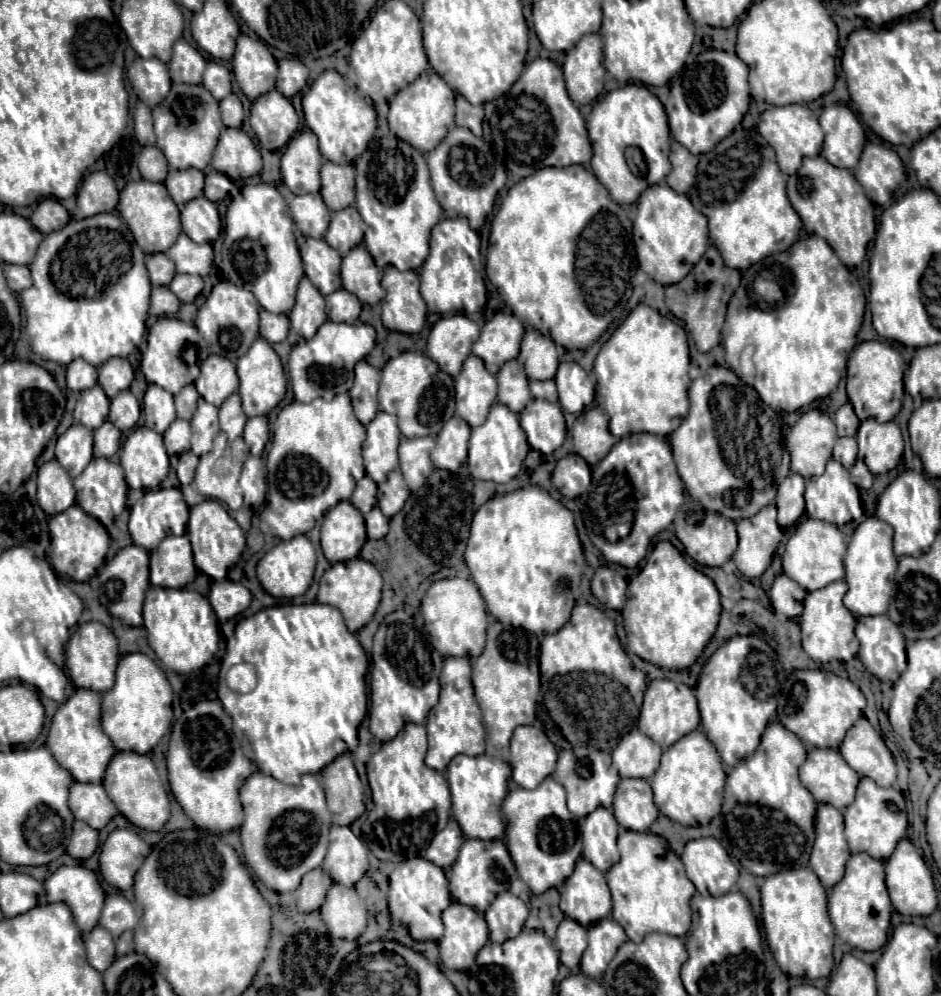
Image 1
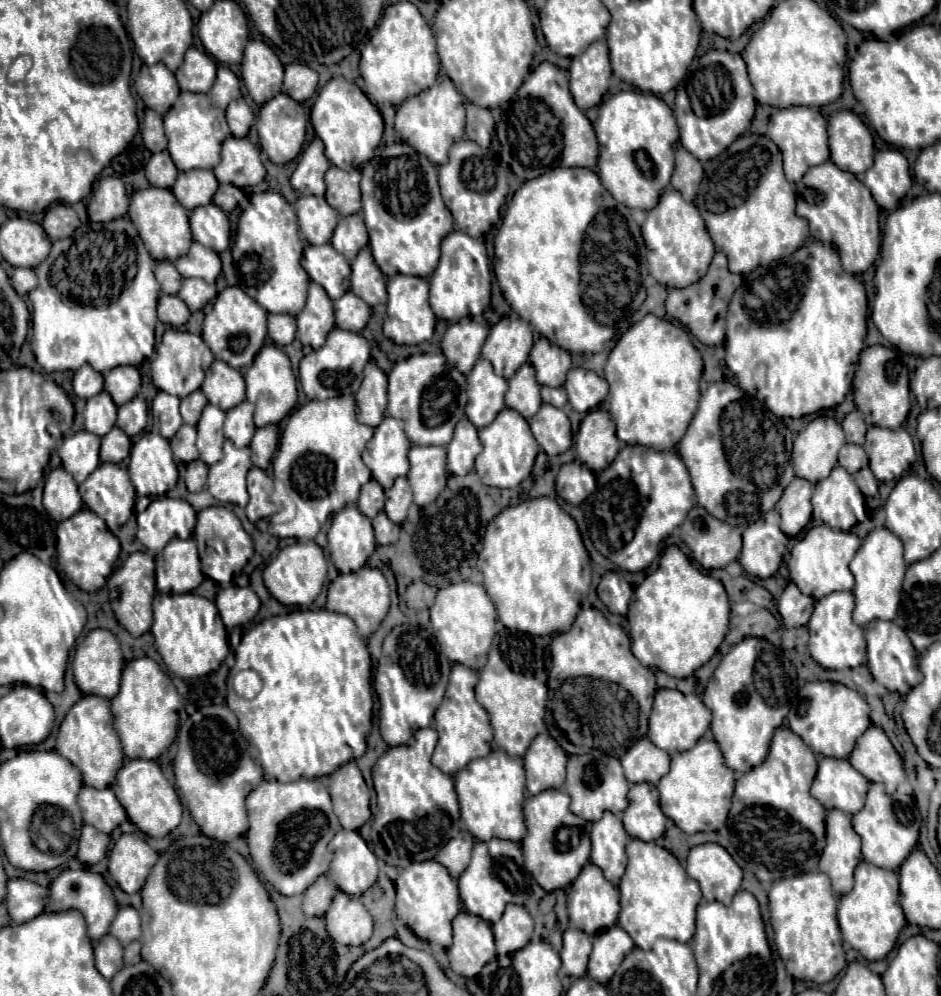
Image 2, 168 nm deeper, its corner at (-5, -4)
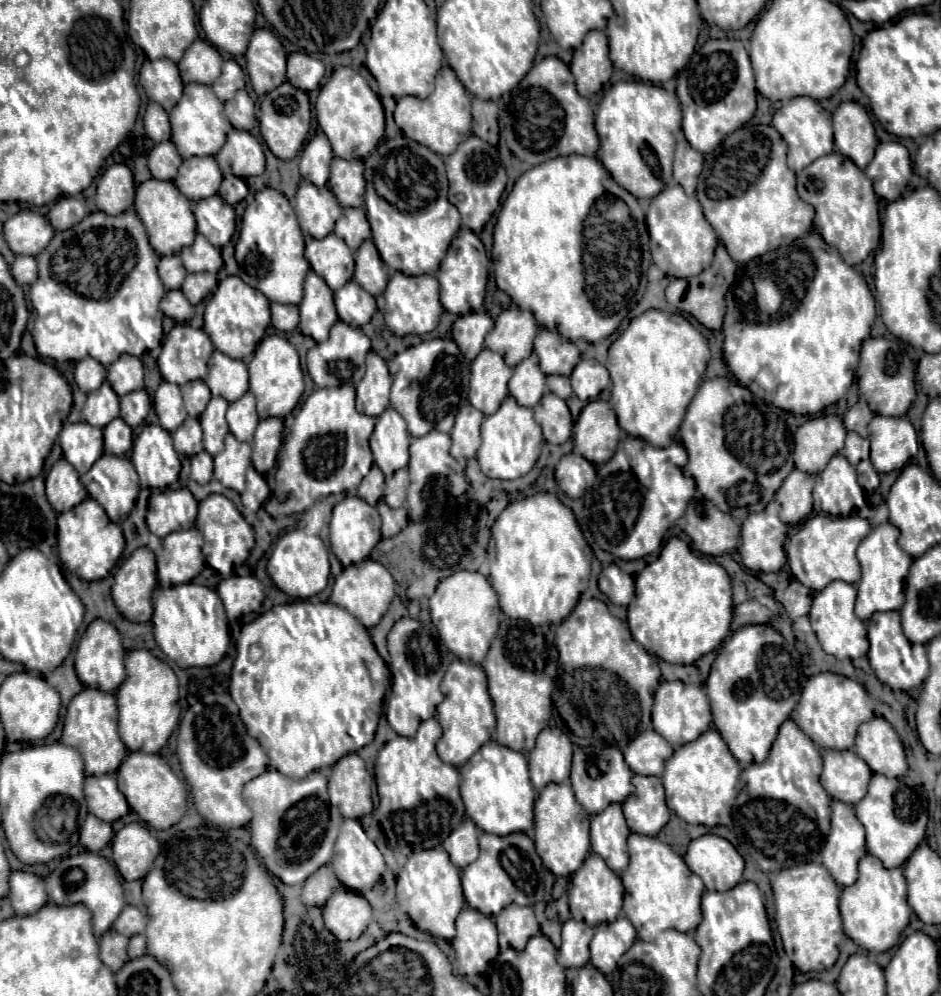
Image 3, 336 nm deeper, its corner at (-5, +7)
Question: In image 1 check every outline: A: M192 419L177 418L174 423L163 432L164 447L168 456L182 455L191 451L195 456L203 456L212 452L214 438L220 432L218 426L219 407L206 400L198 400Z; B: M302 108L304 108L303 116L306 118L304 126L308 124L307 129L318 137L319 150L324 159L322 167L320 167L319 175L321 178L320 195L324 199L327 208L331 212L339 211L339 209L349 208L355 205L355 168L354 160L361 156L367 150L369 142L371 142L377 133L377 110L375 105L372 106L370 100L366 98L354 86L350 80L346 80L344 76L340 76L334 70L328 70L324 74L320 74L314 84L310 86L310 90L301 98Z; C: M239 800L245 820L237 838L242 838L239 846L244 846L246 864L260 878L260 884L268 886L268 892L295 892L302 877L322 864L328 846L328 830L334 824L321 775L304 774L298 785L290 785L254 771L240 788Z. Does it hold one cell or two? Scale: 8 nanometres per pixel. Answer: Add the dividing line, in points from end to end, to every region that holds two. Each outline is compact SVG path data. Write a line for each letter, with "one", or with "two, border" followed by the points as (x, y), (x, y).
A: two, border (189, 420), (190, 435), (191, 450)
B: two, border (324, 160), (336, 163), (352, 163)
C: one

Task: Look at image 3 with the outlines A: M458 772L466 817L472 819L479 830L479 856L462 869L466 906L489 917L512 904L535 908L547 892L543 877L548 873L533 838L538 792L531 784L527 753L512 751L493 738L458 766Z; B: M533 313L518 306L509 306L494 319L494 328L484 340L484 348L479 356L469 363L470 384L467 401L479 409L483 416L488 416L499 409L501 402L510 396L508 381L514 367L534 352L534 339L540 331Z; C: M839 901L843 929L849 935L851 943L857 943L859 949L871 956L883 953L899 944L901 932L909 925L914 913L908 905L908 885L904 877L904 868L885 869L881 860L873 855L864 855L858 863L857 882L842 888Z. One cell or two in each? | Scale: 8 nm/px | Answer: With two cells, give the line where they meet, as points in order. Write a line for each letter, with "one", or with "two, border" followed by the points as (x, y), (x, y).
A: two, border (479, 833), (484, 831), (504, 835), (510, 832), (522, 831), (532, 835)
B: two, border (484, 348), (486, 347), (498, 352), (502, 359), (513, 368)
C: one

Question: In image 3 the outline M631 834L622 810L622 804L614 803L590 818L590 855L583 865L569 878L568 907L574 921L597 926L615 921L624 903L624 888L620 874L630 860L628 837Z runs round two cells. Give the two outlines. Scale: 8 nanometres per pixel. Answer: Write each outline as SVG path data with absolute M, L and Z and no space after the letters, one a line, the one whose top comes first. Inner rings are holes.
M614 803L590 818L590 850L605 860L607 868L617 874L625 871L630 860L628 856L628 837L631 834L622 810L622 804Z
M590 852L583 865L569 878L568 907L574 921L597 926L615 921L621 914L624 903L624 888L620 874L607 868L605 860L598 853Z

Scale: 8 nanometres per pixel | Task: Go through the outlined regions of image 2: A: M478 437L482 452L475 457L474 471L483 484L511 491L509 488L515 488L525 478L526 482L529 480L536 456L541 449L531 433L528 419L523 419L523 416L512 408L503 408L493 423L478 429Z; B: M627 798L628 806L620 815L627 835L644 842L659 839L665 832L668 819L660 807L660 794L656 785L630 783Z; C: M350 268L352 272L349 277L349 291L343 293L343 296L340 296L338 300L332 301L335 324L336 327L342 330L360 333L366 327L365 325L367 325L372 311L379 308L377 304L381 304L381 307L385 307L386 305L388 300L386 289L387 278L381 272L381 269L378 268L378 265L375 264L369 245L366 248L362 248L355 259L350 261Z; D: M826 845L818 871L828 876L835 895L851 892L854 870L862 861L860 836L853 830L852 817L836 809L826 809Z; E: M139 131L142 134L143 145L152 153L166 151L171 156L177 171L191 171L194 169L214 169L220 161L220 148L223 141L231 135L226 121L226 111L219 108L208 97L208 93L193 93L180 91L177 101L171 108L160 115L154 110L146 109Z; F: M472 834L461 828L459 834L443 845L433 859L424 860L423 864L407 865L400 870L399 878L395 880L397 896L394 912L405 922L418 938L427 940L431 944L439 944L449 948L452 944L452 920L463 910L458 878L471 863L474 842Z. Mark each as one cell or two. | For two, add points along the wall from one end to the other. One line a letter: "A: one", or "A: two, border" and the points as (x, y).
A: one
B: one
C: two, border (349, 289), (362, 299), (374, 308)
D: one
E: two, border (162, 115), (164, 133), (166, 150)
F: two, border (433, 859), (436, 859), (457, 881)

